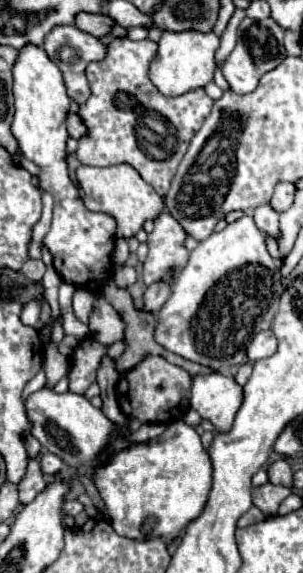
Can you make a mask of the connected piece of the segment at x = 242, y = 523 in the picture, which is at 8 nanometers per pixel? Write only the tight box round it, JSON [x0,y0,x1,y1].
[237,506,265,528]

